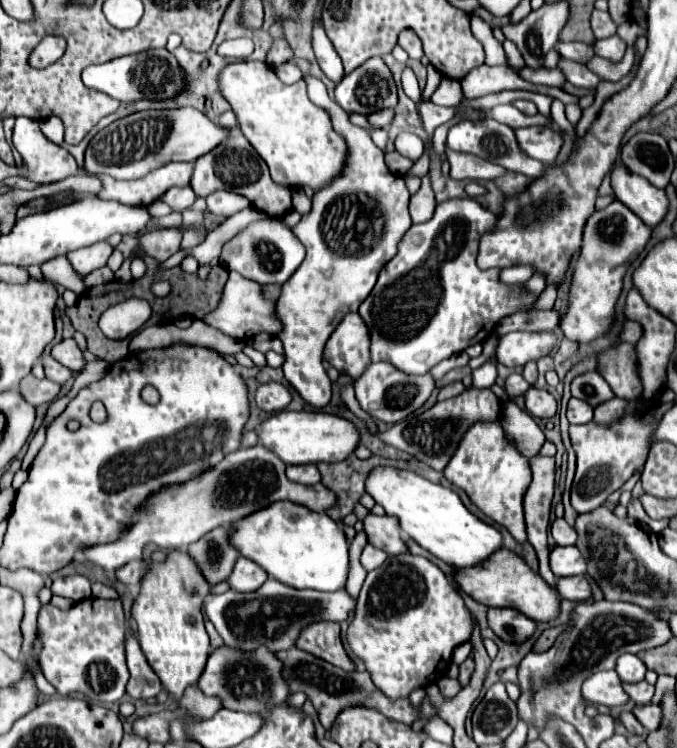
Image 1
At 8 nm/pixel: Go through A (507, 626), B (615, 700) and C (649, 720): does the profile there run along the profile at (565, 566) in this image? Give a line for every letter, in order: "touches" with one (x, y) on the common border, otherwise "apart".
A: apart
B: apart
C: apart

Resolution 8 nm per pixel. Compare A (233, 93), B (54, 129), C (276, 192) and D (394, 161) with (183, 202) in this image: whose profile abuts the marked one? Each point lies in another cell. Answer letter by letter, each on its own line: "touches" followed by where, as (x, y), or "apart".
A: apart
B: apart
C: touches (193, 190)
D: apart

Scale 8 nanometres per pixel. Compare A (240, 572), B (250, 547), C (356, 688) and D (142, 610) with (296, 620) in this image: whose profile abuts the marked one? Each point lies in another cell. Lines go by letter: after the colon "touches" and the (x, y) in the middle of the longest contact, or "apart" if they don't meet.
A: touches (249, 591)
B: touches (304, 588)
C: touches (285, 649)
D: touches (203, 605)

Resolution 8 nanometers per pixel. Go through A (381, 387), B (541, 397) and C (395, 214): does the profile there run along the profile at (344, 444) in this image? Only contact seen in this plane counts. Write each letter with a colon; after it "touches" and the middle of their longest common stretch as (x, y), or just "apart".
A: apart
B: apart
C: touches (315, 409)

